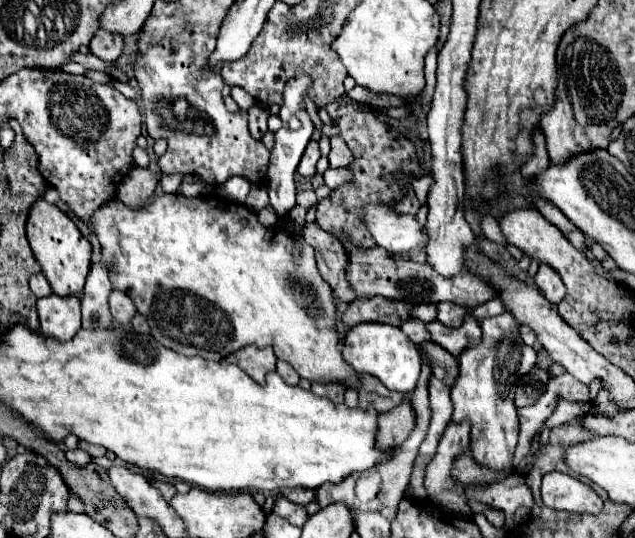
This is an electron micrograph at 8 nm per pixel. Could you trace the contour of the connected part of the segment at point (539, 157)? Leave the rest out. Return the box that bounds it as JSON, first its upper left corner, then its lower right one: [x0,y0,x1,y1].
[520,127,550,179]

